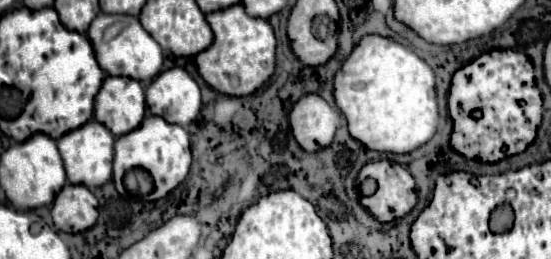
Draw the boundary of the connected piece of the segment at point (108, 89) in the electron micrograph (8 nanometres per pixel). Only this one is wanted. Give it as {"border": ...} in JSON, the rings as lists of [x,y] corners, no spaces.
{"border":[[[105,77],[95,97],[95,119],[119,137],[139,127],[143,117],[145,95],[141,83],[127,77]]]}

